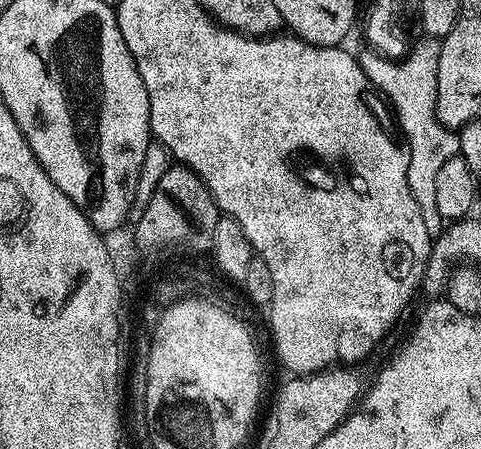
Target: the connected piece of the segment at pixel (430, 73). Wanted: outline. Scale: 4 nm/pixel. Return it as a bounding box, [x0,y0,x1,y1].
[359,39,459,239]

